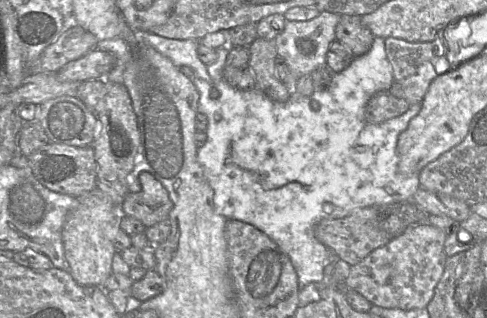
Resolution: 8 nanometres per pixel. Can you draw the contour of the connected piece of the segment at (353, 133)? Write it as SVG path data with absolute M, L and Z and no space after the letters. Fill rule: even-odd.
M381 37L374 38L373 45L368 53L360 57L354 57L347 68L339 73L335 73L330 84L325 89L314 90L310 96L303 96L299 93L292 92L289 99L284 103L271 100L258 88L238 90L225 81L223 79L224 67L229 54L229 49L229 46L223 46L216 49L216 60L213 63L206 65L207 72L213 80L211 85L195 76L190 67L179 67L180 71L192 81L199 93L197 111L204 114L208 120L208 126L205 131L207 140L202 147L198 148L197 160L202 166L206 181L214 191L214 210L217 214L222 215L227 219L239 220L251 224L272 239L290 258L298 276L300 289L312 282L323 282L325 281L324 268L329 264L329 258L331 257L332 252L315 238L313 229L316 223L322 219L344 218L355 210L364 207L385 207L394 203L411 201L416 191L420 188L419 174L402 174L399 172L397 142L399 135L408 127L410 120L419 114L421 104L413 104L402 115L379 124L371 124L366 121L365 107L369 99L379 91L388 91L394 82L392 67L386 56L385 39ZM211 86L218 91L218 99L210 98ZM312 100L318 102L320 105L317 111L313 111L310 107L310 102Z

